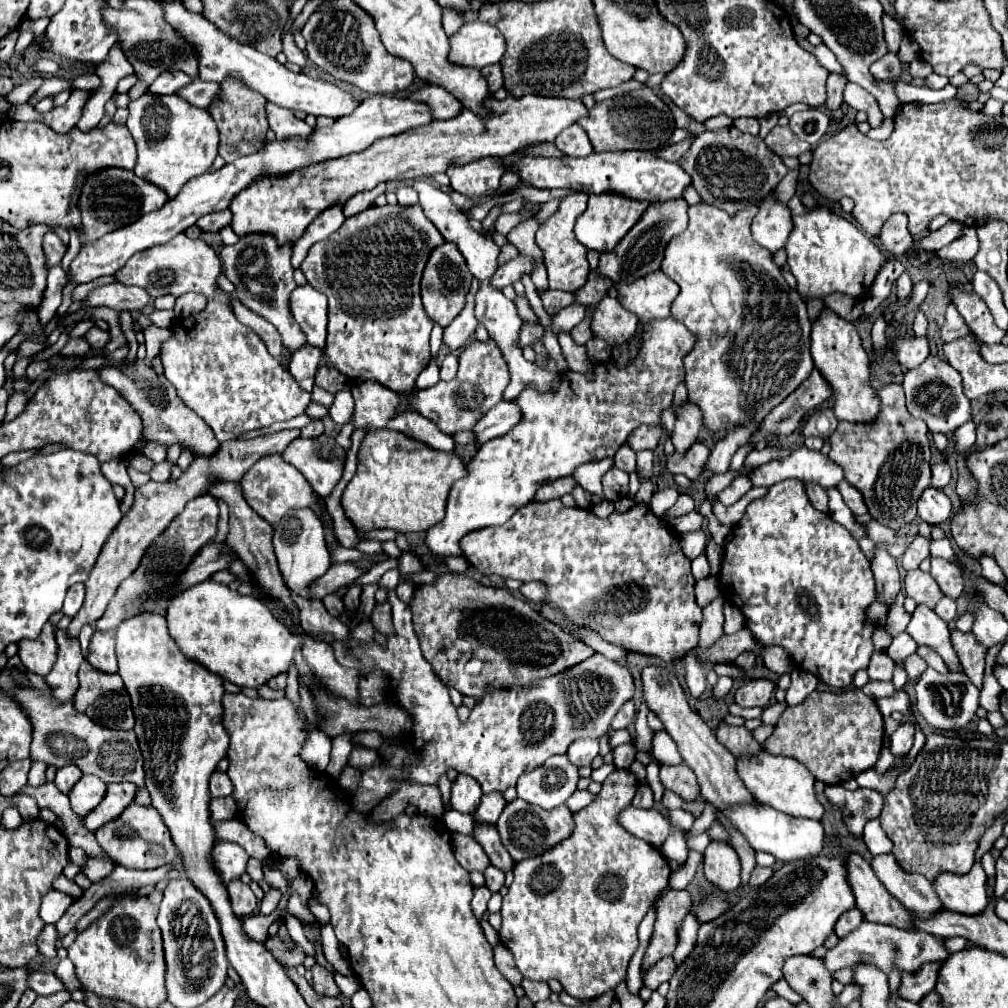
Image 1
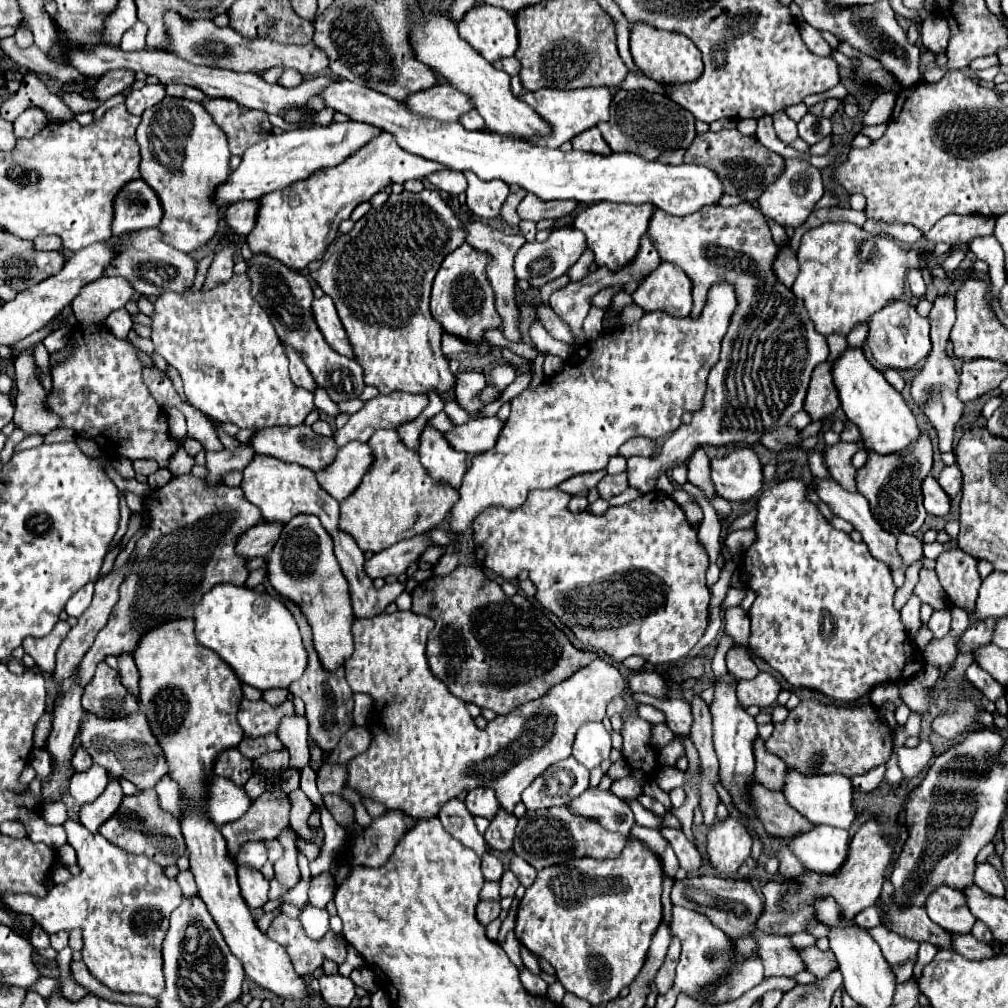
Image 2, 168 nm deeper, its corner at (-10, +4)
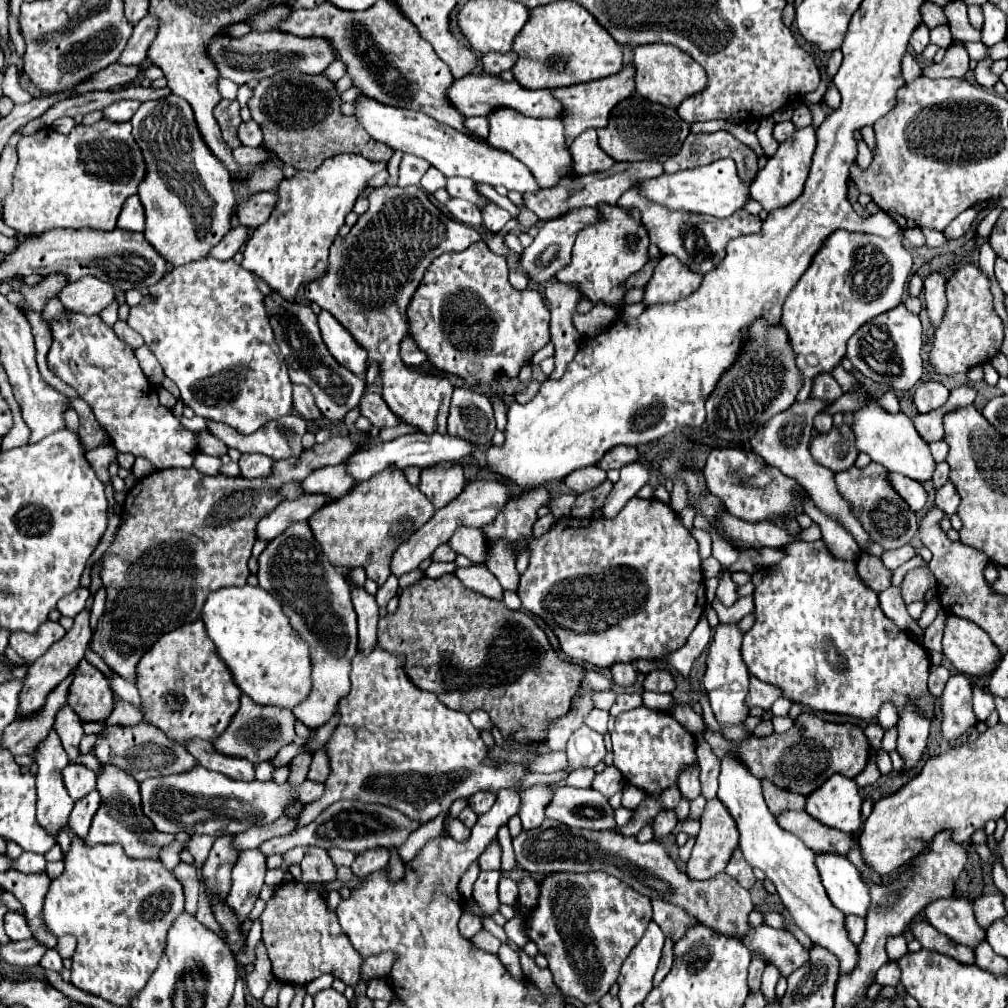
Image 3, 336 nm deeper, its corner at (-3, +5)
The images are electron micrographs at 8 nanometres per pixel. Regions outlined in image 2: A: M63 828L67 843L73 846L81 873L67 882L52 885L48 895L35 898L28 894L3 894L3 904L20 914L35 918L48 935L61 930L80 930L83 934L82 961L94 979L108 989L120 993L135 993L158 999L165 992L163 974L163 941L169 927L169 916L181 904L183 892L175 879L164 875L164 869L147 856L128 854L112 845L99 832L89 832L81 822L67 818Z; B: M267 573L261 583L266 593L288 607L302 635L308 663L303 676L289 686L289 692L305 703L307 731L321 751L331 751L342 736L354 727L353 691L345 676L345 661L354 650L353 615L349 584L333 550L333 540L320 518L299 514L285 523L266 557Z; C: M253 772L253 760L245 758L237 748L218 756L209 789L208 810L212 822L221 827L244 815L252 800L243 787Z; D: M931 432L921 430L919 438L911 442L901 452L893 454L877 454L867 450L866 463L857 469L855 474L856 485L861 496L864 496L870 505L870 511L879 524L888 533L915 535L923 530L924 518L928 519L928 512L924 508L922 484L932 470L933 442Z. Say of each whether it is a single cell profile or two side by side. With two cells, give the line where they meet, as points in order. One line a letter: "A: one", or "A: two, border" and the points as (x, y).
A: one
B: two, border (267, 573), (271, 586), (295, 601), (303, 611), (320, 663), (330, 671), (342, 665)
C: two, border (213, 775), (226, 777), (242, 787)
D: one

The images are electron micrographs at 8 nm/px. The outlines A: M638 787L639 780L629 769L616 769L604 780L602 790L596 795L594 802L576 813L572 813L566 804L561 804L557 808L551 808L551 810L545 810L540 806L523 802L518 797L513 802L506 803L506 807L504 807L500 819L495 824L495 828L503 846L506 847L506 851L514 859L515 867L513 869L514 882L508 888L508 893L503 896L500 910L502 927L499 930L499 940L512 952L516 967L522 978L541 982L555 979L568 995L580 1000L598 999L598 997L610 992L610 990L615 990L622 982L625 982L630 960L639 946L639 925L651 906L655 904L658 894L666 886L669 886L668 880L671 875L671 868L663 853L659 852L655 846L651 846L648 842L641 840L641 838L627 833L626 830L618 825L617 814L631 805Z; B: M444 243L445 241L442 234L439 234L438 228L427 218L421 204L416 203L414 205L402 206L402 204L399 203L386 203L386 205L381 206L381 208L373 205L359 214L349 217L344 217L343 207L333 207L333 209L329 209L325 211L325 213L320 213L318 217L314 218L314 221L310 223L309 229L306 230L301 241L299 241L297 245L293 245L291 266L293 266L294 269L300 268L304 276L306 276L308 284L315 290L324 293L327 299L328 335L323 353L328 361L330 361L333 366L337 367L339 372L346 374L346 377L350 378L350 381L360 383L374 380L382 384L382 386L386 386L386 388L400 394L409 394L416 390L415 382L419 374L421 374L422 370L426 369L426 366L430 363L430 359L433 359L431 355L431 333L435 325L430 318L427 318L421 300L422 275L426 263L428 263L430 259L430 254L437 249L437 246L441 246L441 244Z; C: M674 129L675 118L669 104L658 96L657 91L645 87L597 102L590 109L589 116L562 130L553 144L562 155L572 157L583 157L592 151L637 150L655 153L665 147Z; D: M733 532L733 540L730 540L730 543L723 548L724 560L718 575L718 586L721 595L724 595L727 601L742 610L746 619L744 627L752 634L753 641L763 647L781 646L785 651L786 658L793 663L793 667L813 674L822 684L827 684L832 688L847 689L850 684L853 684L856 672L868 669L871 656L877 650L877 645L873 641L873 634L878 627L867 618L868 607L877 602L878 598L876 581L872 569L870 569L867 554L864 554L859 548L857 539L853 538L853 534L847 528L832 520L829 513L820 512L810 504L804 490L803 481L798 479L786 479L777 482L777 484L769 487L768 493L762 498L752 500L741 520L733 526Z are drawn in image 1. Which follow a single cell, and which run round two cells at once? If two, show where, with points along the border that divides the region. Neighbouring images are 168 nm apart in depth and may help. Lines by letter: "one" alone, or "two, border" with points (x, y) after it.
A: two, border (573, 813), (574, 829), (567, 838), (540, 856), (528, 856), (515, 863)
B: two, border (345, 217), (336, 231), (314, 243), (307, 250), (305, 258), (299, 264), (300, 267)
C: two, border (577, 122), (587, 135), (593, 150)
D: one

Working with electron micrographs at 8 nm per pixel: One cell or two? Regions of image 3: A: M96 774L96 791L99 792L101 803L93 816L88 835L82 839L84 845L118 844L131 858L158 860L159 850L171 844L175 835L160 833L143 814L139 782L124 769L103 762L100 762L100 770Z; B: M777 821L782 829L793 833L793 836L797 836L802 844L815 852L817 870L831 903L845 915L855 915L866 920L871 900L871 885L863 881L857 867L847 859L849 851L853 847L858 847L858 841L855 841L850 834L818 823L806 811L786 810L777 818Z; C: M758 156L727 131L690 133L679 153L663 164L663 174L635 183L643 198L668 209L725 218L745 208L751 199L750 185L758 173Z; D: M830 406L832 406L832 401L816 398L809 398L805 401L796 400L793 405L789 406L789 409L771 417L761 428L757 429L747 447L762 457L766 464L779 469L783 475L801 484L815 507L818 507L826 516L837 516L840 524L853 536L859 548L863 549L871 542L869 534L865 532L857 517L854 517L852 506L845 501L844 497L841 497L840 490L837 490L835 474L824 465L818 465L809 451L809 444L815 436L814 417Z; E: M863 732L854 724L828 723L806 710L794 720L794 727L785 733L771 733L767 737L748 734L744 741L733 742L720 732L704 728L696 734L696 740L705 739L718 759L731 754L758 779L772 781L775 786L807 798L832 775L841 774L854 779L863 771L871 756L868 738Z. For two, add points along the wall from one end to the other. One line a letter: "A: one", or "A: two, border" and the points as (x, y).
A: one
B: two, border (816, 854), (830, 852), (846, 857)
C: two, border (664, 173), (700, 166), (728, 156), (735, 163), (735, 168), (742, 178), (752, 179)
D: one
E: one

